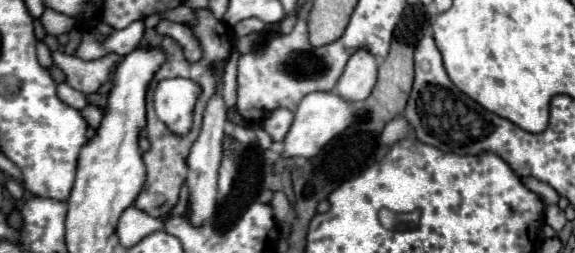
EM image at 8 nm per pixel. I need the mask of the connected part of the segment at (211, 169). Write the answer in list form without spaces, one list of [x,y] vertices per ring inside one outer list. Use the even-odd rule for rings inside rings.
[[[217,90],[211,100],[207,102],[205,114],[203,114],[203,128],[195,144],[191,146],[187,166],[189,166],[189,176],[187,176],[187,186],[189,186],[189,204],[193,204],[193,216],[189,216],[191,224],[203,224],[207,222],[217,204],[217,170],[221,162],[221,140],[225,134],[225,124],[227,124],[227,108],[221,98],[221,90]]]

